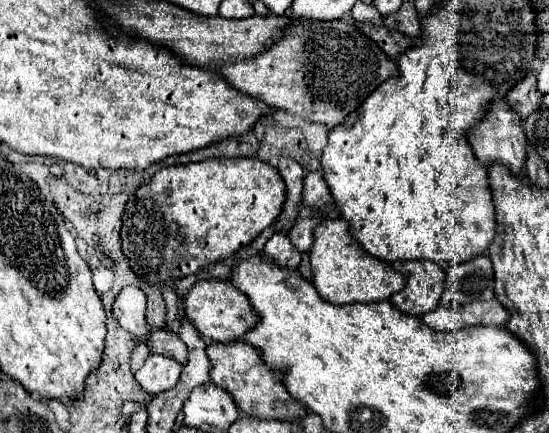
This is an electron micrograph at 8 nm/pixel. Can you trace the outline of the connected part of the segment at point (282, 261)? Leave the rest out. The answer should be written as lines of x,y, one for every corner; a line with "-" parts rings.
273,233
273,237
263,247
263,255
271,263
279,267
287,267
287,269
297,269
301,261
301,253
293,249
293,245
289,243
289,237
283,233

